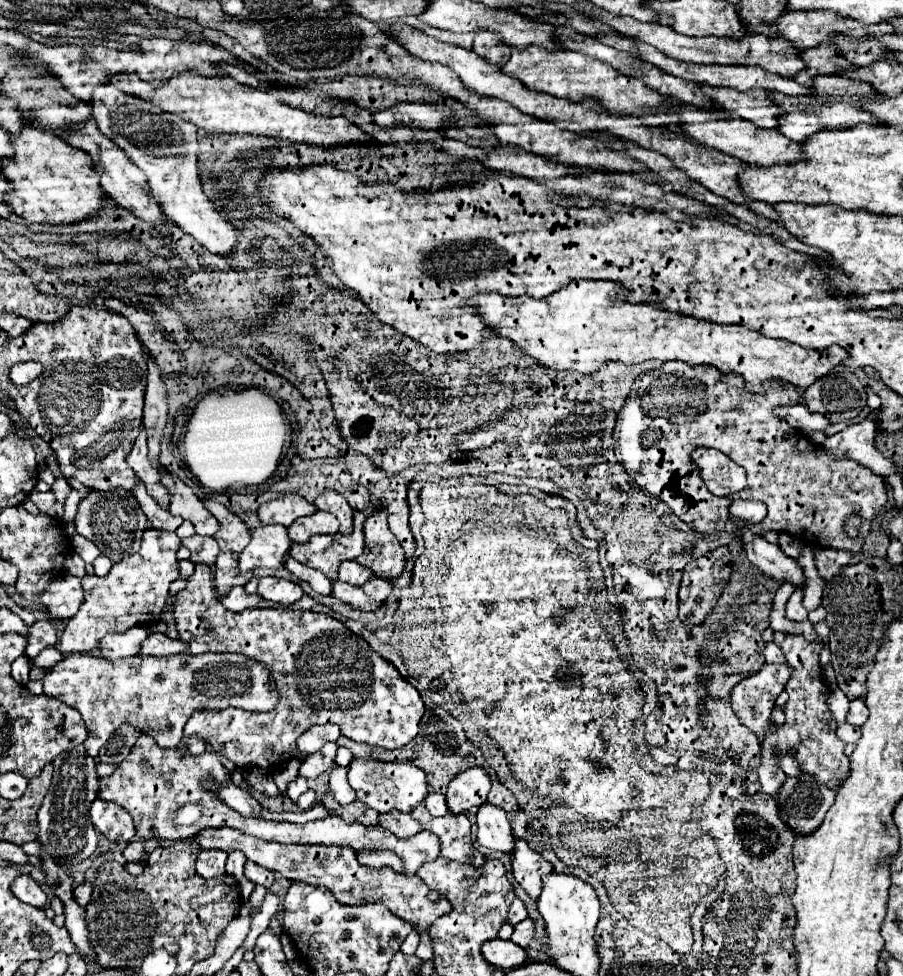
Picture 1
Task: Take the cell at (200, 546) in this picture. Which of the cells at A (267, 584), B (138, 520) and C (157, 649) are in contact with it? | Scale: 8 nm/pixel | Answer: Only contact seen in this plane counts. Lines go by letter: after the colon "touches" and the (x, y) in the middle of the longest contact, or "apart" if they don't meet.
A: apart
B: apart
C: apart

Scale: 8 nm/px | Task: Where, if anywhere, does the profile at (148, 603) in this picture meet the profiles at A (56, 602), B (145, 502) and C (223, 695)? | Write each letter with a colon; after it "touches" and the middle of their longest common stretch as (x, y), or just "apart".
A: touches (81, 602)
B: touches (160, 530)
C: touches (76, 653)

